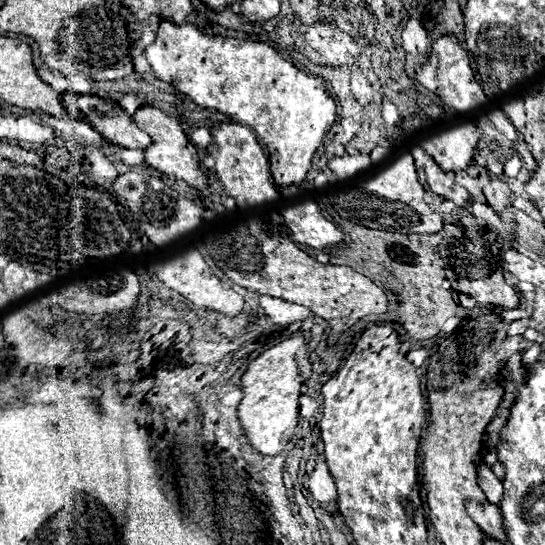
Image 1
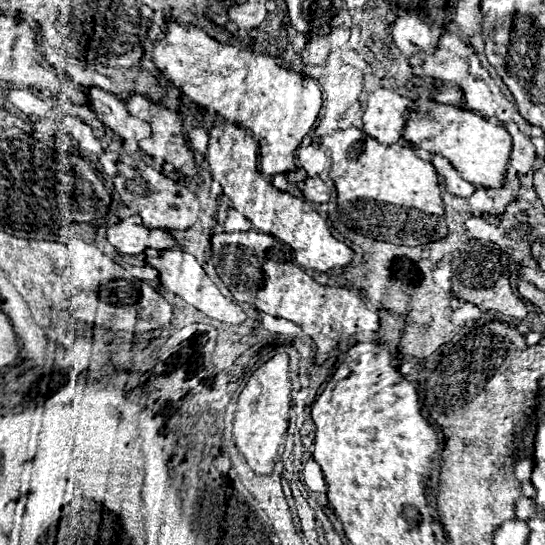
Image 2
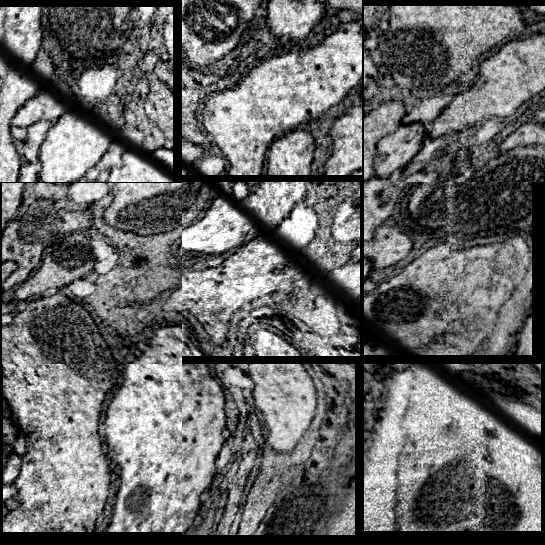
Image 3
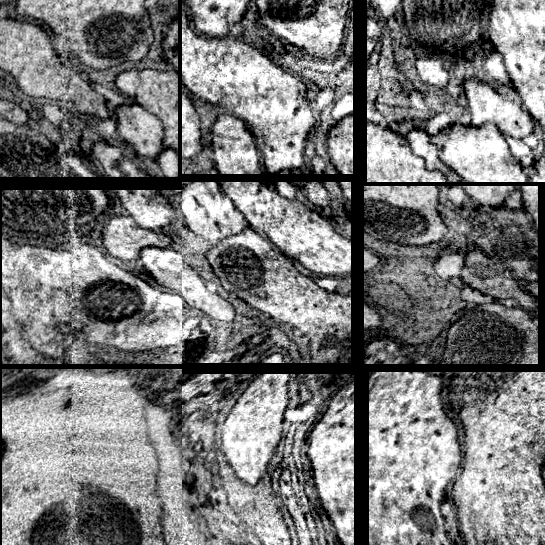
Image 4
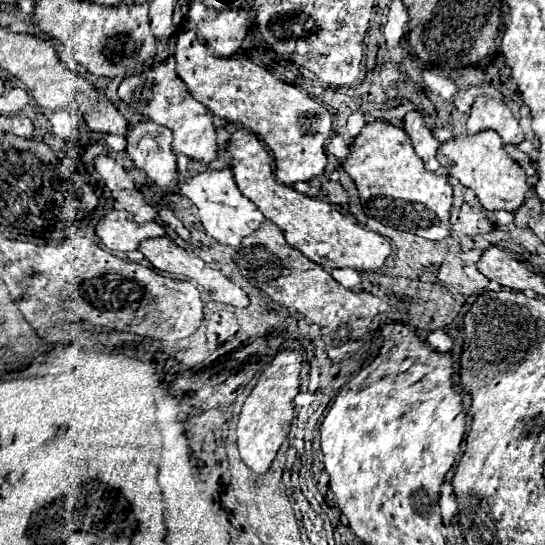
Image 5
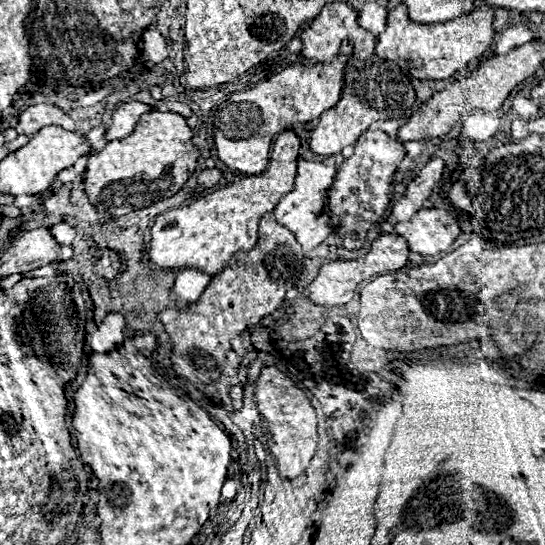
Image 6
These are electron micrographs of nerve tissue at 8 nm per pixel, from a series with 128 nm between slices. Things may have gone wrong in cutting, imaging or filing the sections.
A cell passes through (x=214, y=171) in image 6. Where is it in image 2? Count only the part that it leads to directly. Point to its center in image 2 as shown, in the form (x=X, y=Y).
(x=314, y=188)

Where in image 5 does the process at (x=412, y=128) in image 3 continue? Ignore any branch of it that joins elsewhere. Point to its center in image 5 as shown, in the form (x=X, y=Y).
(x=149, y=144)

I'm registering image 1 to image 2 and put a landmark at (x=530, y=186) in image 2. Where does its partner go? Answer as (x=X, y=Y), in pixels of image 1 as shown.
(x=512, y=179)

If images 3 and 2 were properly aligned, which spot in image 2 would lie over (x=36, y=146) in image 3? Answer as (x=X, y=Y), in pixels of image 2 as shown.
(x=520, y=149)

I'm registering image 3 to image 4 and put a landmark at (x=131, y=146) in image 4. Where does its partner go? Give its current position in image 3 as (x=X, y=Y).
(x=394, y=176)

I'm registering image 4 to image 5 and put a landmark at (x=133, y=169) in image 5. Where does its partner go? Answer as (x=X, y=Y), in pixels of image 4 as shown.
(x=130, y=158)

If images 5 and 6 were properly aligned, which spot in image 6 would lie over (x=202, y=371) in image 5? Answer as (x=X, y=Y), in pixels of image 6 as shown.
(x=364, y=376)

